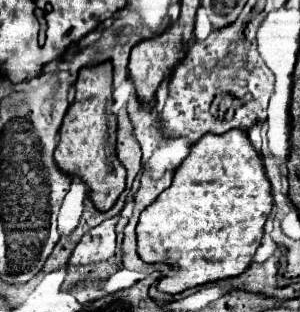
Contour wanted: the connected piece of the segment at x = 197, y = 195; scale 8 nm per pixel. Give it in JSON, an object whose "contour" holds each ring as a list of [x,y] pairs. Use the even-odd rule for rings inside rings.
{"contour":[[[230,129],[222,135],[208,133],[190,147],[188,157],[174,173],[172,185],[142,211],[136,227],[138,255],[148,263],[166,261],[172,265],[172,273],[168,277],[162,277],[158,283],[160,291],[172,295],[196,285],[236,277],[250,265],[256,249],[260,247],[264,227],[272,215],[272,209],[274,197],[270,181],[264,173],[262,157],[254,149],[248,135],[242,129]]]}

